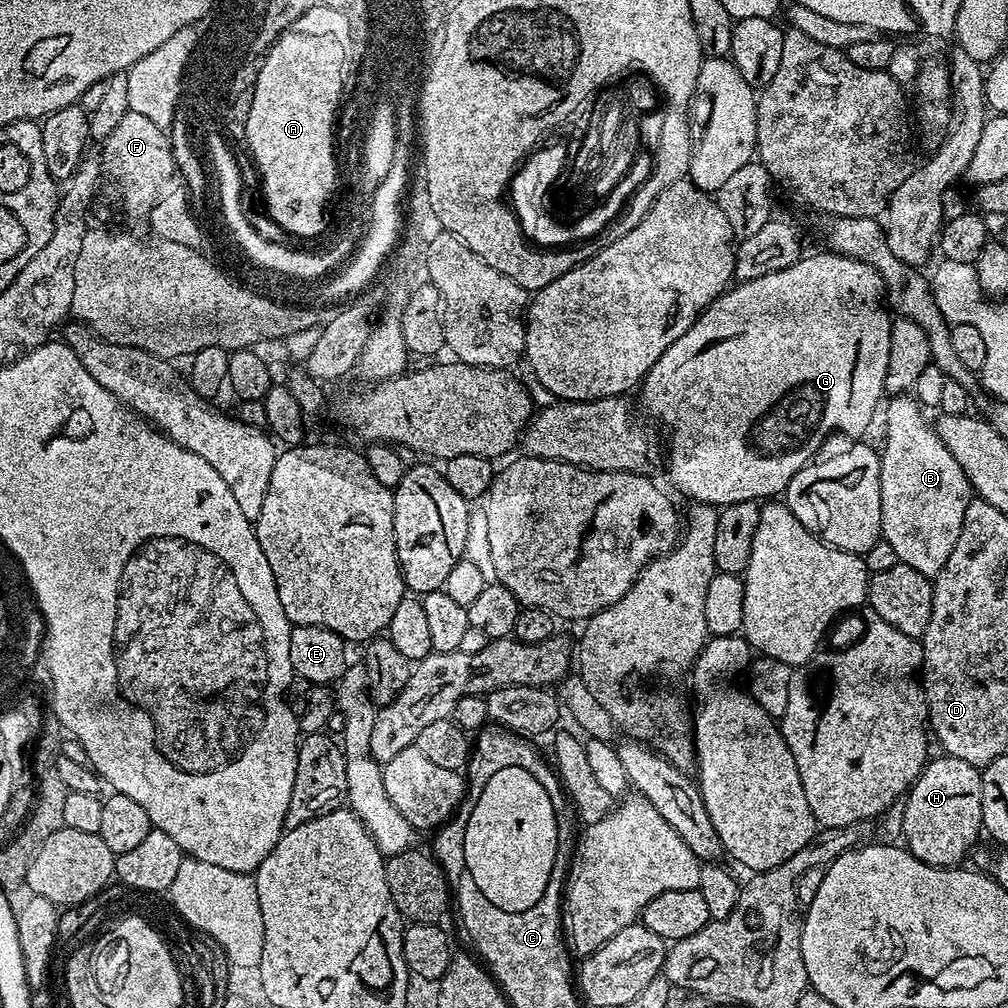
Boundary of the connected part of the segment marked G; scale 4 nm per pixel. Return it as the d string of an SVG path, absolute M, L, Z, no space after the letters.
M823 250L824 252L816 252L813 256L808 254L801 255L799 260L794 261L790 266L786 266L782 270L774 270L770 274L766 274L762 278L754 278L753 280L745 280L737 283L735 286L729 287L721 294L709 308L705 308L703 312L697 316L695 322L690 326L690 330L686 330L686 334L682 334L682 338L678 338L678 342L674 342L670 346L666 346L666 350L662 354L662 358L658 358L658 362L654 362L654 366L644 375L642 383L639 385L640 404L652 416L660 419L662 427L668 431L668 476L672 479L672 484L680 492L685 492L692 502L701 504L711 504L713 506L723 506L725 504L733 504L734 502L746 502L754 500L757 502L767 501L769 498L776 496L787 489L788 483L794 478L794 474L798 474L798 470L802 470L817 455L816 451L824 444L824 439L831 432L845 432L848 436L856 436L852 438L860 438L864 431L872 424L872 419L876 416L876 407L885 399L884 383L886 382L886 366L890 362L890 330L892 329L892 320L886 311L886 293L884 291L884 279L876 273L870 266L866 266L866 262L858 262L849 256L839 256L838 253L831 250Z

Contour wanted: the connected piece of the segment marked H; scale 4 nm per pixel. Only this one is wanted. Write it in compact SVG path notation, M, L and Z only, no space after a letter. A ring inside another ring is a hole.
M947 754L929 759L923 772L913 782L906 793L904 804L904 840L909 852L922 862L935 868L955 868L969 859L970 853L977 847L976 839L982 836L982 782L981 769L970 762L962 762L962 758L954 758Z

